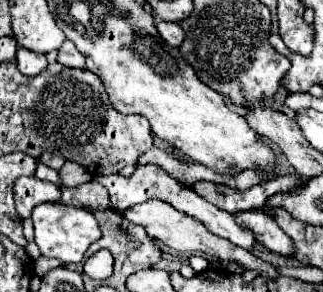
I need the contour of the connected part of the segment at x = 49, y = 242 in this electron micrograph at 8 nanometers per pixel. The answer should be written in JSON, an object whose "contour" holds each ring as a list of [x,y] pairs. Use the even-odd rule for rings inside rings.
{"contour":[[[60,202],[38,204],[32,212],[32,222],[34,222],[34,230],[36,230],[34,242],[38,244],[42,256],[58,258],[64,264],[82,262],[84,252],[90,248],[92,242],[96,242],[100,238],[98,222],[96,222],[96,218],[90,210],[66,206],[66,204],[60,204]]]}

